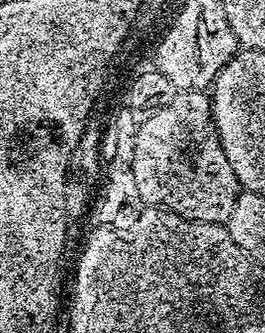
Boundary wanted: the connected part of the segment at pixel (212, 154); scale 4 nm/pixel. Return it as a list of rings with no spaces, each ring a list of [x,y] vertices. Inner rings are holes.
[[[206,91],[176,92],[169,106],[137,125],[133,178],[146,207],[164,208],[193,222],[226,225],[241,189],[229,158],[225,158]]]

